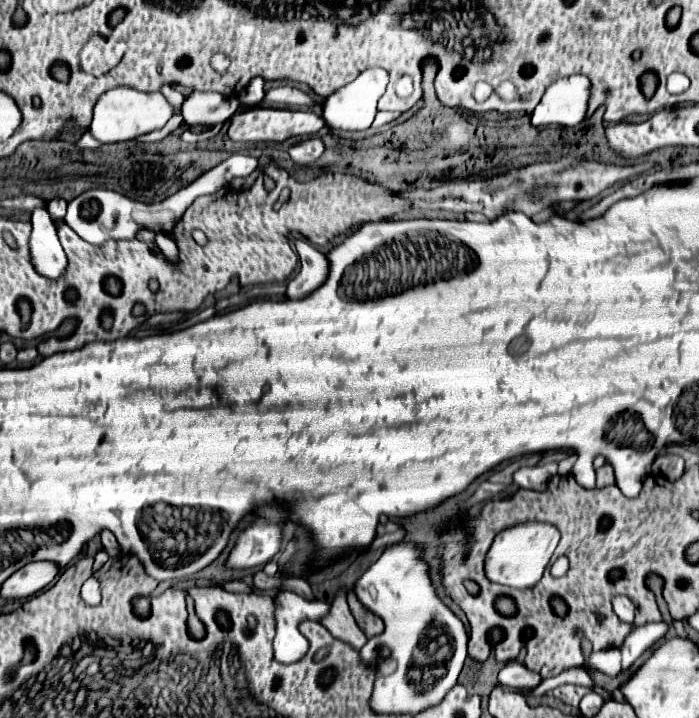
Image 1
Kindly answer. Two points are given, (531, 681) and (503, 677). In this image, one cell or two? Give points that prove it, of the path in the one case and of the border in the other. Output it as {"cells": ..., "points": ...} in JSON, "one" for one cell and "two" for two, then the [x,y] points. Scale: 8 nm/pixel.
{"cells":"one","points":[[517,683]]}

